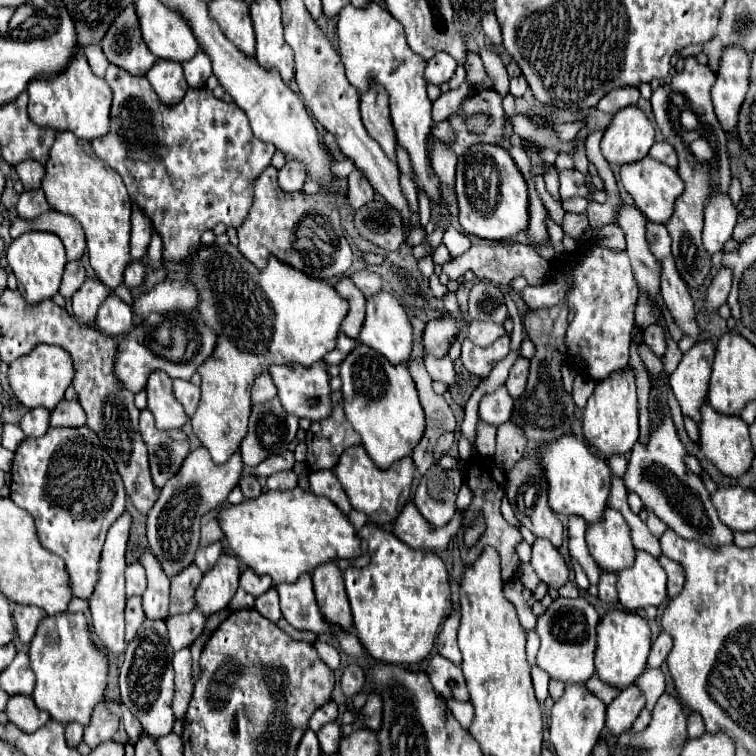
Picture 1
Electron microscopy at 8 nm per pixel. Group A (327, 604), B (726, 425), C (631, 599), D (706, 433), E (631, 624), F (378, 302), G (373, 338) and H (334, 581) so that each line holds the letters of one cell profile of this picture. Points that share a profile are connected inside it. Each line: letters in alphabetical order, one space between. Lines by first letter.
A H
B D
C
E
F G

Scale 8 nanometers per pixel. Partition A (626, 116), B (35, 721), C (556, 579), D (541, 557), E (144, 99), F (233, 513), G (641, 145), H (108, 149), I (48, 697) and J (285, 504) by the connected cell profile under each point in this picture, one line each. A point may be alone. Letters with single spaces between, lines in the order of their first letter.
A G
B
C D
E H
F J
I

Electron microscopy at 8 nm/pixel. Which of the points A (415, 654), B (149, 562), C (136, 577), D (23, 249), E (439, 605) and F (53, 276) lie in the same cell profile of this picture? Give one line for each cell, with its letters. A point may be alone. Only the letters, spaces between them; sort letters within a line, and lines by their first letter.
A E
B
C
D F

